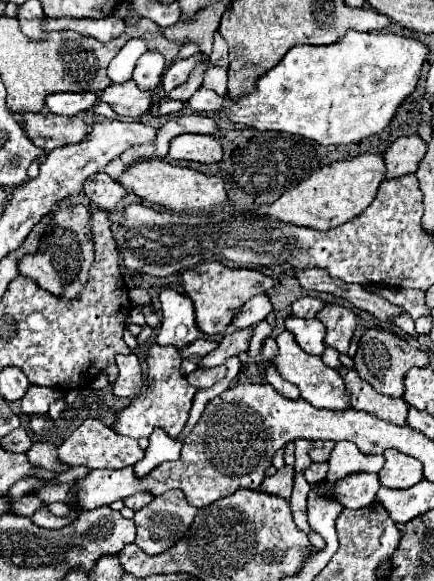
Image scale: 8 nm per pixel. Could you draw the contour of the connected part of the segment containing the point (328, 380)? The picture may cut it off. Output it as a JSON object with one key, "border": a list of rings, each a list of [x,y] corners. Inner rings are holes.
{"border":[[[283,331],[277,337],[277,345],[279,345],[279,355],[275,359],[277,371],[281,373],[283,379],[295,383],[301,389],[301,399],[309,401],[313,407],[325,407],[325,409],[335,409],[335,411],[345,411],[345,409],[351,407],[351,401],[349,401],[349,395],[345,391],[345,383],[343,383],[341,375],[337,371],[325,367],[321,357],[307,355],[295,343],[295,337],[289,331]]]}

